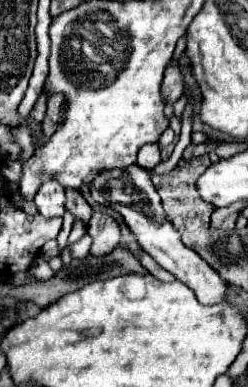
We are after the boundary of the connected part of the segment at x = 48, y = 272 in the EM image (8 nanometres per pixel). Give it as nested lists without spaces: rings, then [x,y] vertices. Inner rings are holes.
[[[38,256],[36,258],[36,264],[30,268],[30,272],[36,276],[36,278],[42,278],[42,280],[48,280],[48,278],[54,278],[54,270],[48,266],[48,262],[44,260],[44,256]]]

